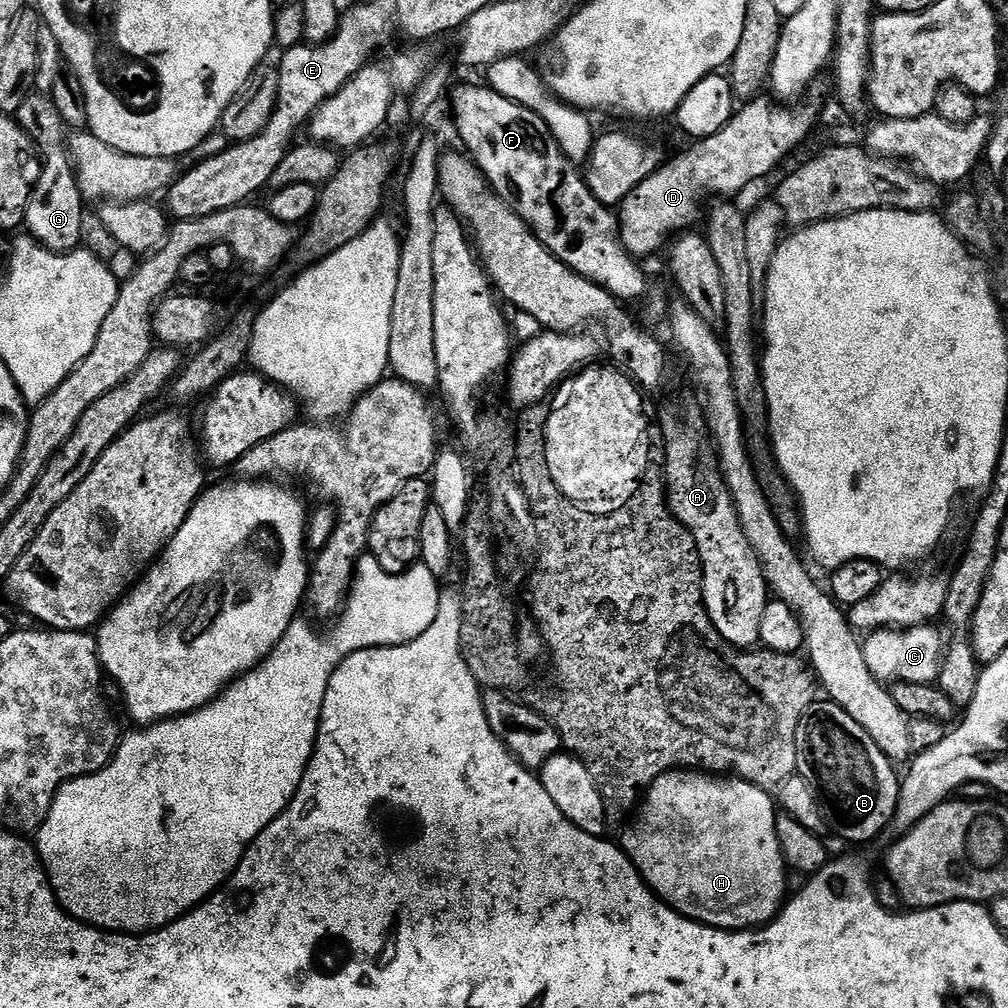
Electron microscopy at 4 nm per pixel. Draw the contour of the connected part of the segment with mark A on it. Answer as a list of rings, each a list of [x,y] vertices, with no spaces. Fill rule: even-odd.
[[[695,399],[676,400],[661,410],[660,432],[664,435],[662,479],[666,489],[666,503],[678,522],[690,530],[698,546],[700,568],[704,572],[704,605],[710,622],[714,622],[718,634],[722,634],[727,644],[733,644],[741,650],[755,649],[760,644],[762,610],[766,610],[770,599],[768,579],[764,577],[764,565],[760,563],[758,554],[754,554],[750,542],[746,542],[746,534],[742,534],[742,522],[738,522],[738,510],[732,505],[732,495],[720,472],[720,460],[716,457],[712,437],[708,434],[704,411]]]

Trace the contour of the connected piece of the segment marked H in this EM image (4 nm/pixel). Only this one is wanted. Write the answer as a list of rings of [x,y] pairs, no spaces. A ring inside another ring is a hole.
[[[673,770],[670,772],[664,772],[661,776],[657,776],[655,782],[649,786],[646,790],[646,795],[643,797],[642,803],[635,809],[634,815],[631,817],[630,825],[632,828],[625,827],[624,840],[622,839],[622,847],[624,852],[629,858],[632,859],[632,865],[639,870],[644,881],[648,884],[649,888],[664,901],[670,908],[675,908],[677,912],[681,912],[683,916],[689,916],[691,920],[696,920],[700,924],[708,924],[712,928],[726,928],[729,930],[755,930],[765,924],[770,923],[775,916],[780,912],[782,905],[786,900],[786,865],[784,862],[784,855],[780,849],[780,843],[778,842],[778,834],[776,833],[776,817],[778,815],[777,805],[774,803],[767,791],[758,786],[754,786],[748,780],[741,780],[739,778],[733,778],[728,774],[709,774],[703,770]]]

